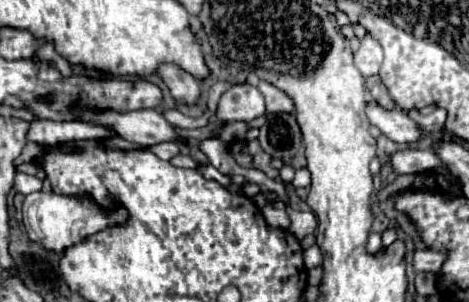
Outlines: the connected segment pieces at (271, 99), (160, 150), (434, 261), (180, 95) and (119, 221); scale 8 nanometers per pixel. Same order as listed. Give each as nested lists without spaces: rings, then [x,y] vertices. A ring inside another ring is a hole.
[[[261,81],[259,83],[259,91],[265,97],[269,113],[283,113],[283,111],[285,113],[293,113],[293,101],[281,89],[277,89],[275,85],[271,85],[267,81]]]
[[[159,143],[159,145],[153,145],[153,147],[149,147],[159,159],[165,159],[165,161],[169,161],[169,159],[173,159],[175,155],[179,155],[179,149],[177,149],[177,143]]]
[[[429,249],[413,253],[413,269],[415,273],[437,273],[445,261],[445,253],[435,253]]]
[[[161,63],[157,73],[165,81],[165,85],[171,89],[175,99],[181,99],[185,103],[195,103],[199,99],[197,79],[187,71],[181,71],[181,67],[177,67],[175,63]]]
[[[29,193],[23,203],[23,223],[31,241],[41,243],[49,251],[63,253],[69,245],[79,243],[87,235],[103,231],[109,225],[123,225],[127,221],[127,209],[119,207],[115,211],[103,211],[89,197],[65,197],[55,193]]]

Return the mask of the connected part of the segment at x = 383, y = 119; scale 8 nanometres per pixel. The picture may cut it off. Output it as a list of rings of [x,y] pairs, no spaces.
[[[367,103],[365,113],[367,113],[371,125],[379,127],[381,133],[385,133],[395,143],[407,145],[407,143],[413,143],[415,139],[421,137],[421,129],[399,107],[395,107],[395,109],[383,109],[377,103]]]

